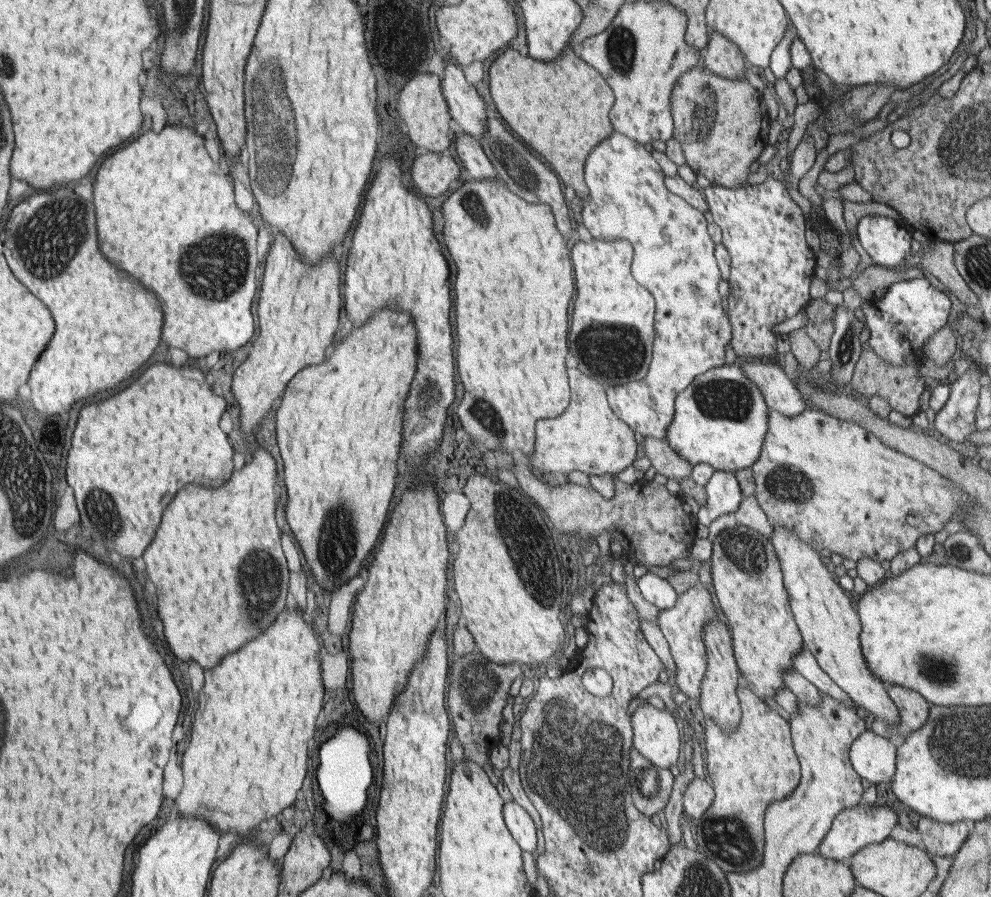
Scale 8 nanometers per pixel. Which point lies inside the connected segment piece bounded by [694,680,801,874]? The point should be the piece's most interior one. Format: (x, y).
(754, 764)

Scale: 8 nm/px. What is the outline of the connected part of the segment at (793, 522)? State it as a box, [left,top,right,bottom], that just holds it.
[751,409,972,563]

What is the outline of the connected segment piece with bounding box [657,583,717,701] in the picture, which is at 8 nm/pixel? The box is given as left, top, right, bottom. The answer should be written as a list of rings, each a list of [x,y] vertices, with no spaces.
[[[698,583],[677,597],[675,605],[670,609],[661,609],[657,616],[657,625],[661,628],[664,638],[668,641],[671,656],[676,670],[671,675],[675,691],[684,692],[687,698],[699,700],[701,686],[707,669],[707,655],[703,641],[703,626],[716,616],[716,607],[712,596]]]

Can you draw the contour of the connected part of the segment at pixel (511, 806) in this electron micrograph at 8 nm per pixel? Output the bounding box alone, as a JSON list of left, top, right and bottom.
[503,802,536,853]

